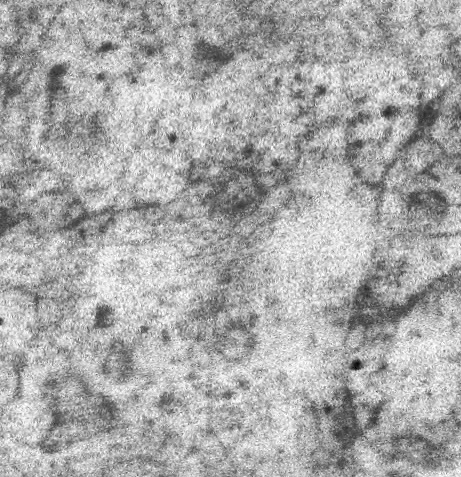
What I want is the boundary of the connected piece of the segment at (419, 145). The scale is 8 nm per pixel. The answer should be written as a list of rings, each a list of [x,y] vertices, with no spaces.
[[[412,139],[406,147],[406,169],[412,175],[424,173],[440,161],[441,147],[430,139]]]

